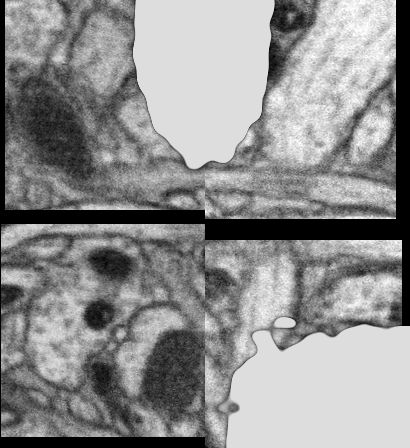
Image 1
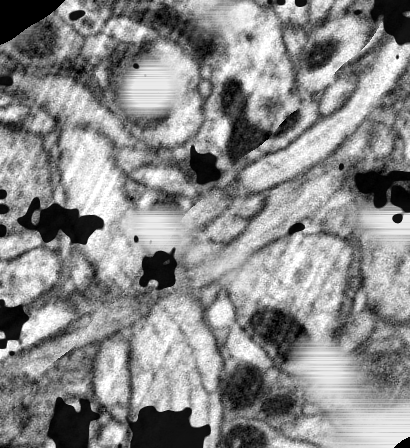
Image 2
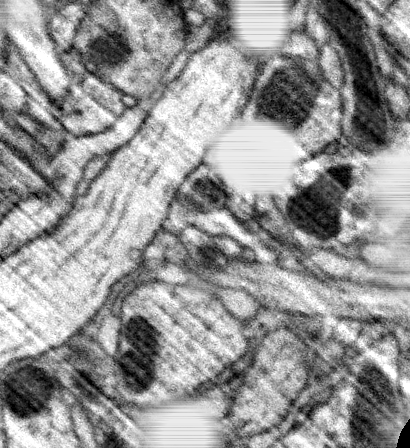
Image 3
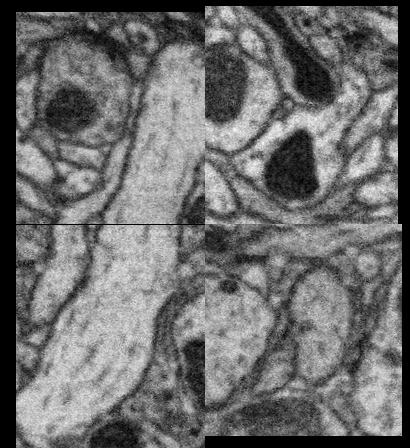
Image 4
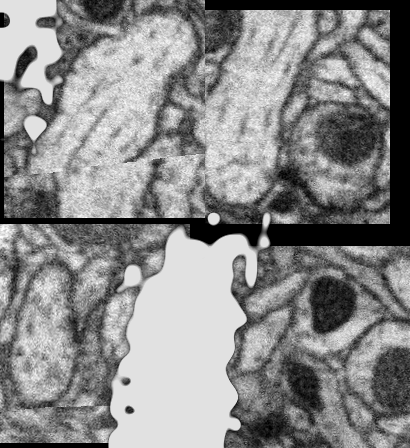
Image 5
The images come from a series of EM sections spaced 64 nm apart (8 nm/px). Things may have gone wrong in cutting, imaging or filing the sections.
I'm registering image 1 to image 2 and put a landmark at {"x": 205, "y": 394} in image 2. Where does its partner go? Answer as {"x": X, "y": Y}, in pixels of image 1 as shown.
{"x": 294, "y": 73}

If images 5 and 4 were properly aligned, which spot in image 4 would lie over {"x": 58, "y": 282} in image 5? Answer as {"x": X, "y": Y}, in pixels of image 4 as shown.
{"x": 314, "y": 360}

